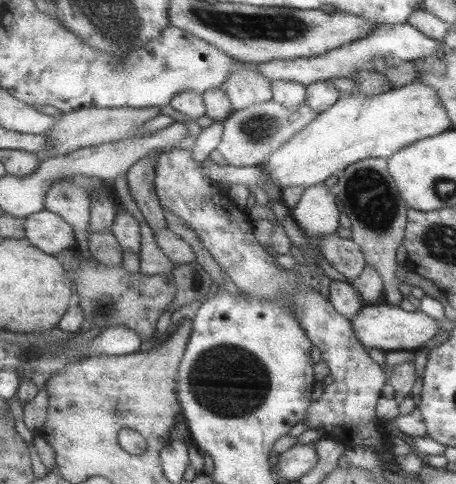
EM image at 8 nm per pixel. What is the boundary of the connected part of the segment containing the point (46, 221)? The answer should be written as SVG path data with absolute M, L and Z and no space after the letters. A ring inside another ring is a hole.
M49 209L30 214L26 219L26 231L28 239L37 248L53 256L80 242L74 226Z

